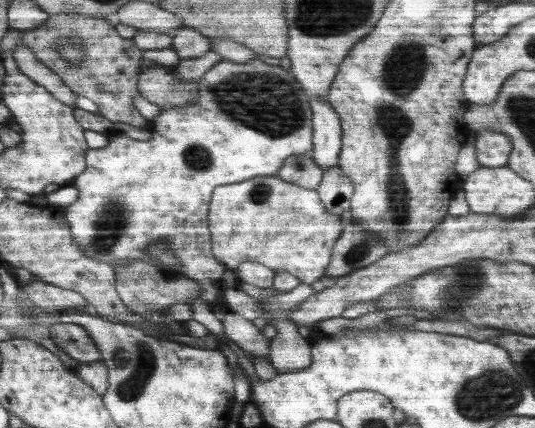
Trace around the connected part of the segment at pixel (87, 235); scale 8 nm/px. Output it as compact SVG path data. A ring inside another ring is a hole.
M223 59L200 79L198 96L199 99L188 108L164 110L150 121L152 138L146 141L110 132L110 147L90 148L88 167L73 184L80 189L80 198L66 207L66 217L74 241L88 257L100 263L110 263L115 268L130 261L144 261L175 279L188 277L202 290L187 304L192 306L194 301L200 301L210 306L218 299L223 300L228 291L241 286L234 270L220 263L212 249L210 205L214 191L220 186L256 177L277 176L288 157L310 153L314 147L314 111L311 110L310 97L290 71L259 59L249 63ZM156 241L168 245L168 253L178 259L178 266L152 260L148 245Z

